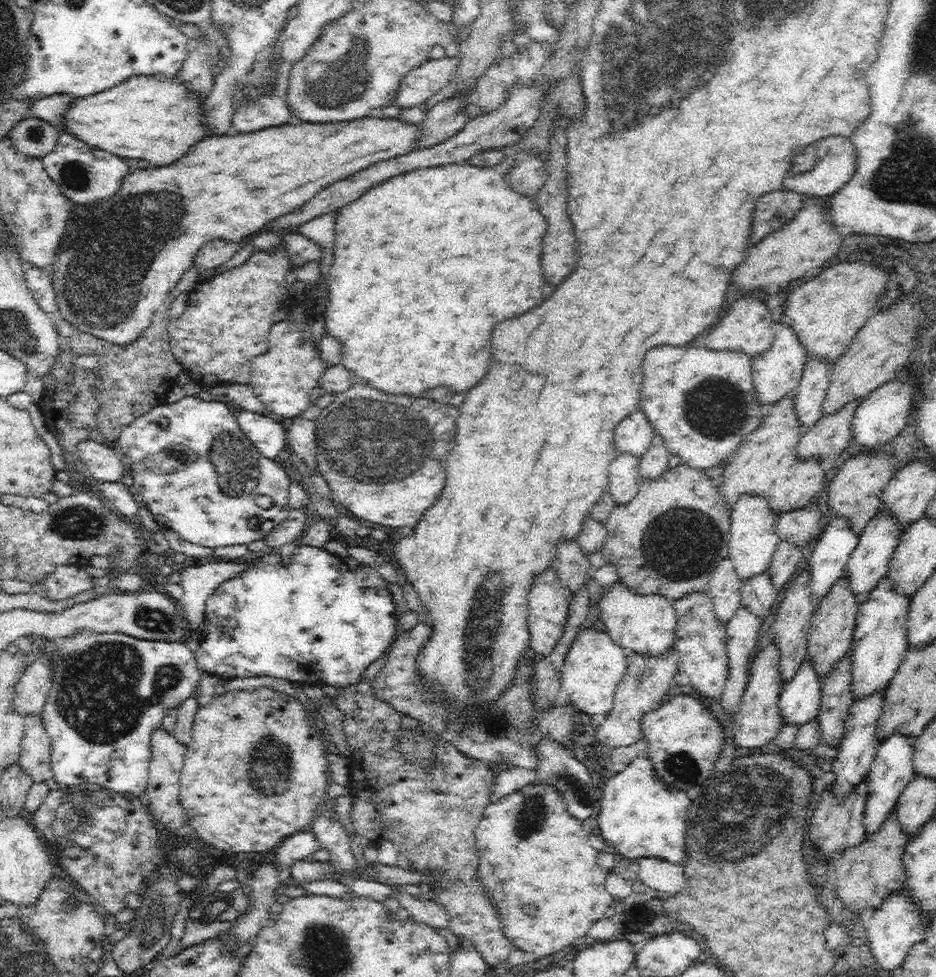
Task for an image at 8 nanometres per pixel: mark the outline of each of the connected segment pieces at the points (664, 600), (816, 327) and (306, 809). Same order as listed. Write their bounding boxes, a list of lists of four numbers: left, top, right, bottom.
[[599,584,676,654],[781,262,888,365],[179,686,331,853]]

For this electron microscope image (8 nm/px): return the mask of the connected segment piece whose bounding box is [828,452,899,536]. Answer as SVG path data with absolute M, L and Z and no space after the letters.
M866 452L860 456L851 456L850 460L838 469L837 474L828 483L829 510L832 515L847 517L851 529L860 536L868 520L882 508L883 488L899 465L894 462L892 456L880 454L880 452Z

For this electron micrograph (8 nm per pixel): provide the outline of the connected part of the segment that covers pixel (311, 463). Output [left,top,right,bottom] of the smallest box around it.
[286,417,317,470]

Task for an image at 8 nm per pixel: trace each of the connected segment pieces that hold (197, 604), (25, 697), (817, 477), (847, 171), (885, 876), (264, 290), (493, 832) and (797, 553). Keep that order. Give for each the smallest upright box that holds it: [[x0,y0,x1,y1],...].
[[178,561,238,630],[14,654,51,714],[719,395,826,516],[784,136,857,197],[830,808,910,915],[168,242,291,391],[475,783,614,958],[767,540,804,590]]

